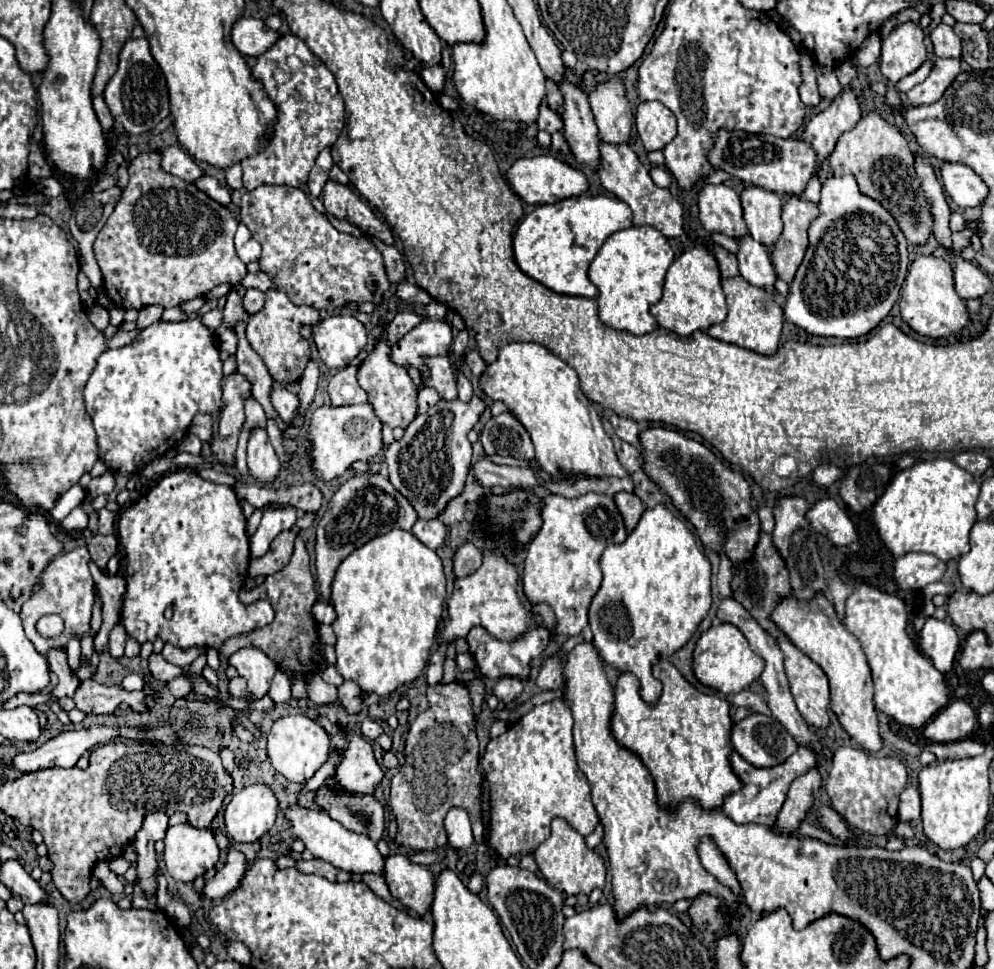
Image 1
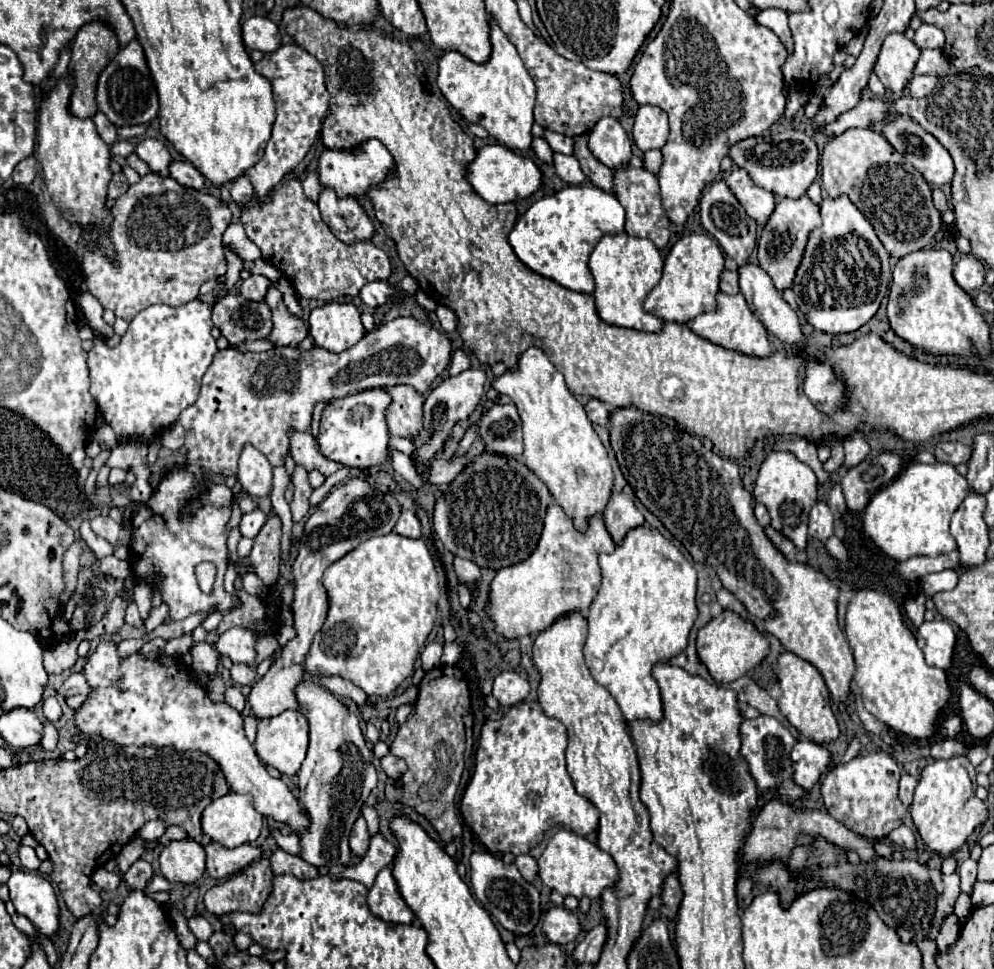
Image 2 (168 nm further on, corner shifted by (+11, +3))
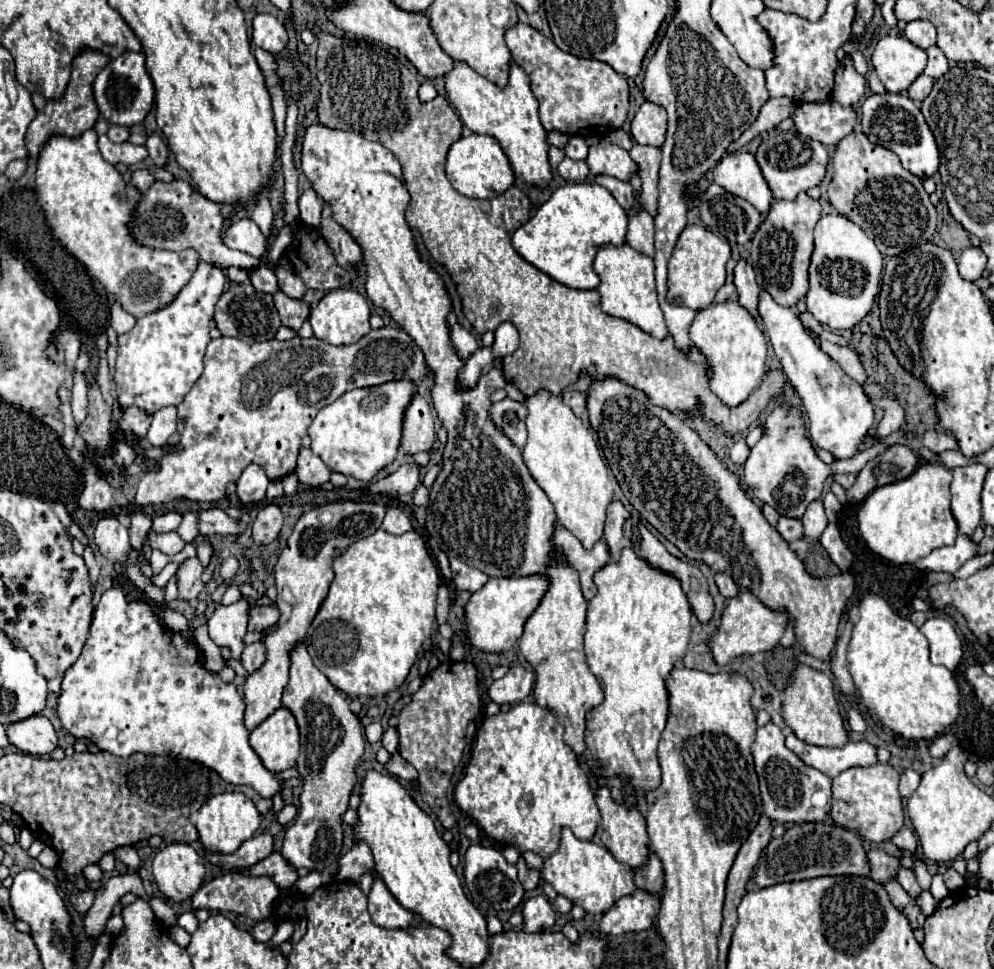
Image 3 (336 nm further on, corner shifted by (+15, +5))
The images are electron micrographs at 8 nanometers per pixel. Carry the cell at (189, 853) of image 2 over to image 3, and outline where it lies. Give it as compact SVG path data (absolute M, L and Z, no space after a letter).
M171 843L153 859L153 877L159 891L173 903L183 903L201 887L203 859L189 843Z

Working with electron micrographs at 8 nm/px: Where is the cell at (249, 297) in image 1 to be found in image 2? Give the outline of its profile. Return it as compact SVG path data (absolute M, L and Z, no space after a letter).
M249 275L243 283L241 283L241 297L245 297L247 301L263 301L267 289L269 289L271 281L267 277L261 275Z

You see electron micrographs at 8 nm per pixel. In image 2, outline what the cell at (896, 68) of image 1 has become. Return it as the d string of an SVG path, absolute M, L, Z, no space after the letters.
M889 33L883 41L873 71L887 89L901 93L911 79L911 71L919 59L919 53L919 47L903 33Z

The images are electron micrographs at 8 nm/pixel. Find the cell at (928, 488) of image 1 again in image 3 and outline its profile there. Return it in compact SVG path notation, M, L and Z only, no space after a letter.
M923 463L911 477L877 487L857 513L859 531L869 549L895 565L911 565L937 547L953 545L959 531L951 513L951 481L951 469Z

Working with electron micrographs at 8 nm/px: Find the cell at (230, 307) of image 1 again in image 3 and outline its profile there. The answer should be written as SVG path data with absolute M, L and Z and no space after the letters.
M249 281L247 283L241 283L241 285L233 285L233 287L229 287L229 291L225 291L221 295L213 319L217 323L217 329L223 335L237 337L237 339L241 339L245 343L271 341L275 337L277 329L281 327L281 319L279 319L279 313L275 309L273 295L255 291Z

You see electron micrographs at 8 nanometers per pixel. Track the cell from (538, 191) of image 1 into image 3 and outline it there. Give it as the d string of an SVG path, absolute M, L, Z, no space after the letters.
M471 133L463 135L449 147L447 179L461 195L475 199L493 199L513 185L513 171L501 145L493 137Z

